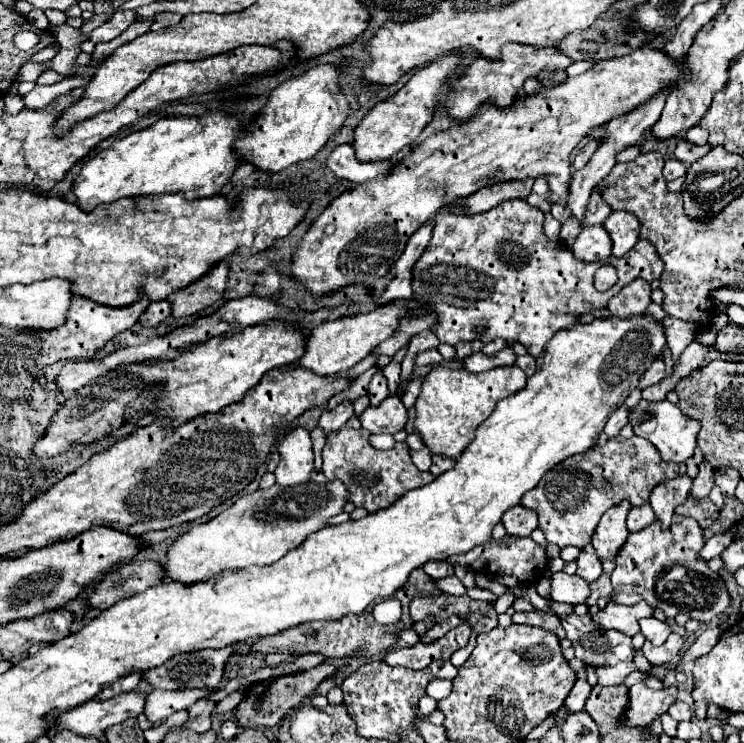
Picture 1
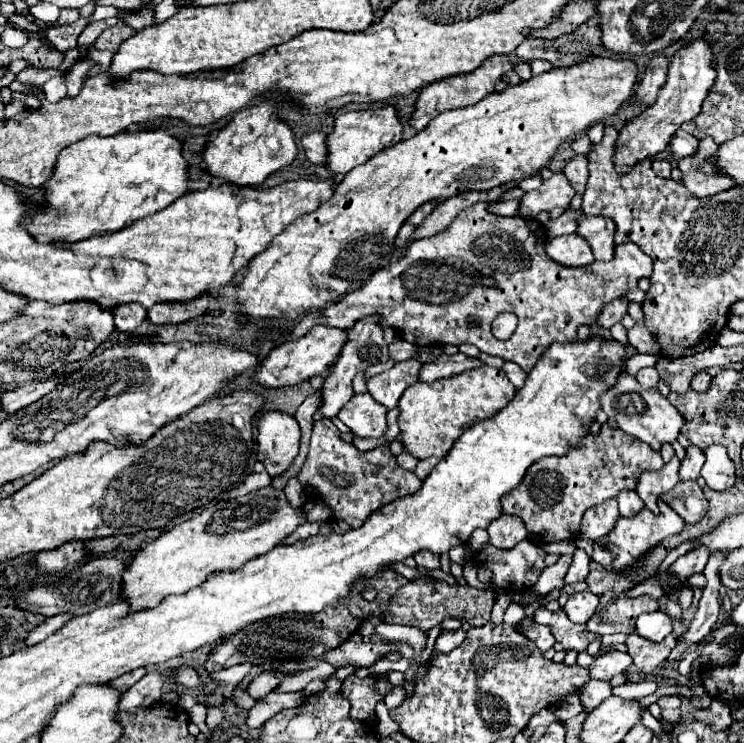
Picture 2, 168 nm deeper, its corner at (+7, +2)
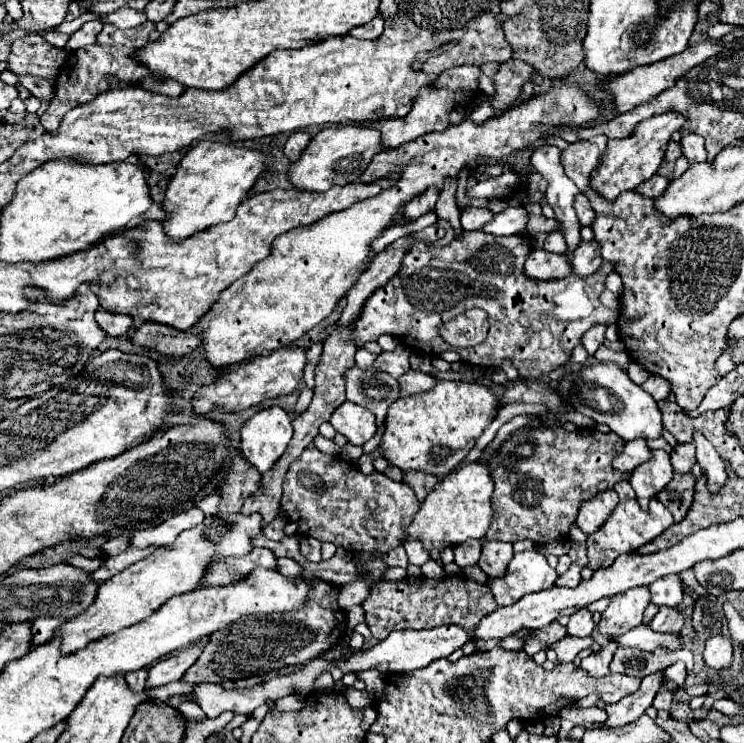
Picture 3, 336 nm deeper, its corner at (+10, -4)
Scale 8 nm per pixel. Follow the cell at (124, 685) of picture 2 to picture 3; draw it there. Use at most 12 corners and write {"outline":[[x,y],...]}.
{"outline":[[146,669],[126,673],[130,691],[142,693]]}

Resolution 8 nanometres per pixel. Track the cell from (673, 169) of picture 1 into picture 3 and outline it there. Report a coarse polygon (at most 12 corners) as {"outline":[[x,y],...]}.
{"outline":[[656,173],[638,185],[644,197],[656,199],[668,179]]}

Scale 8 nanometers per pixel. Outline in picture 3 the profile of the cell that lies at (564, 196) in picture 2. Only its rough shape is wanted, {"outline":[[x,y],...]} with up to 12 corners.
{"outline":[[508,205],[482,229],[492,235],[514,235],[526,229],[524,205]]}

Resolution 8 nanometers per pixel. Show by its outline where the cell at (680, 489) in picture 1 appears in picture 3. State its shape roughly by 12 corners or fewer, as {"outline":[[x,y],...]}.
{"outline":[[654,451],[630,485],[644,511],[672,481],[670,455]]}

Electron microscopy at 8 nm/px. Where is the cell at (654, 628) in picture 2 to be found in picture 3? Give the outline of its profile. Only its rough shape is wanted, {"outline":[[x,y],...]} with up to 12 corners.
{"outline":[[660,607],[650,621],[656,633],[678,633],[682,615],[672,607]]}

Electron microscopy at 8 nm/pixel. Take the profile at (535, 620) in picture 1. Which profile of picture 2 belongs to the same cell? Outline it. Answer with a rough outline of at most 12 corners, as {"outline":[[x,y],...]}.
{"outline":[[531,617],[521,625],[541,651],[555,645],[549,627],[535,623]]}

